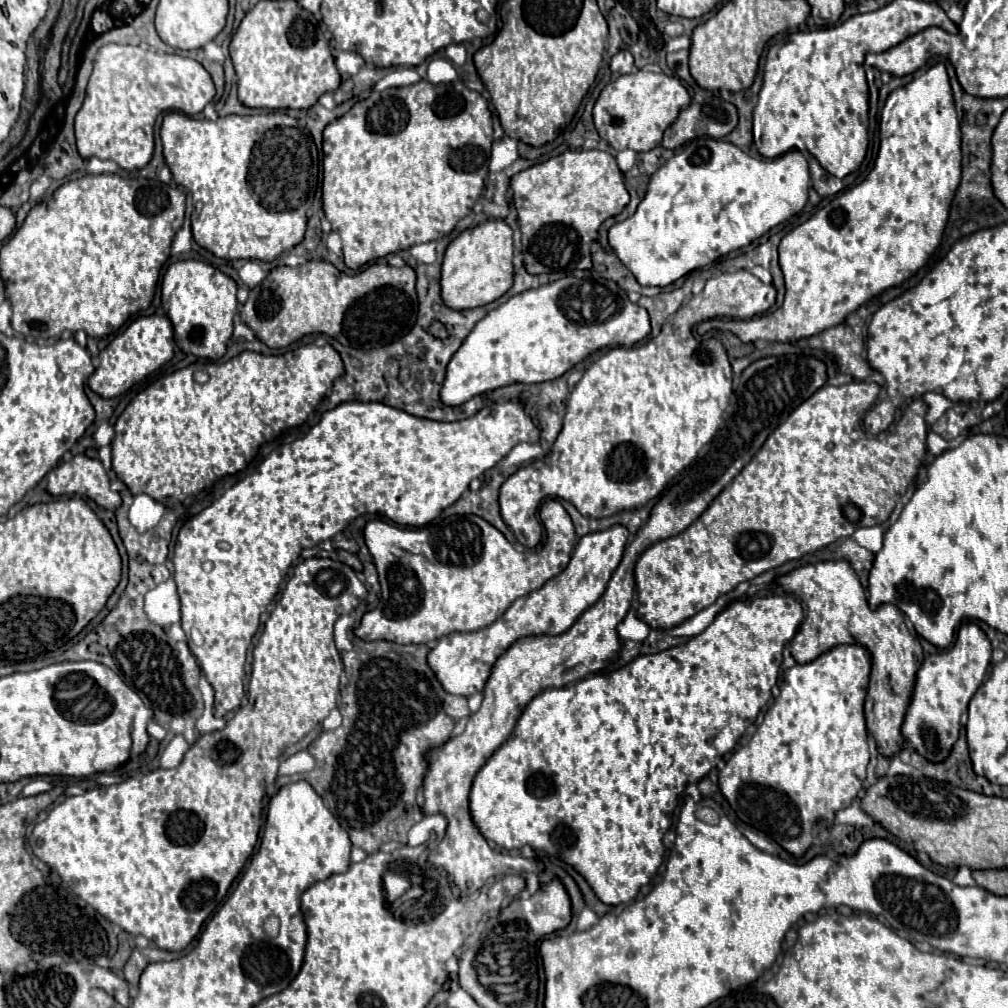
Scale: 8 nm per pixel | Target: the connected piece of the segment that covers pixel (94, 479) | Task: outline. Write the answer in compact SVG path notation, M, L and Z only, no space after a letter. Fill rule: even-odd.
M77 454L71 462L53 468L47 474L47 492L51 496L91 498L105 510L121 506L121 496L109 490L109 478L103 464L85 454Z

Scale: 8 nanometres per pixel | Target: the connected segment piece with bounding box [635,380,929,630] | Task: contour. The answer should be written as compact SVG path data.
M855 380L855 382L843 384L843 386L825 384L811 398L807 398L801 406L797 406L789 414L789 418L779 428L775 428L775 432L767 438L767 442L761 446L761 450L753 456L753 460L723 488L723 492L711 502L711 506L687 530L683 530L681 534L677 534L673 538L667 538L667 540L661 540L661 542L649 546L641 554L641 558L637 560L637 566L635 566L635 582L637 582L637 594L639 594L639 608L637 608L639 616L651 628L671 630L671 628L679 626L681 622L689 620L691 616L695 616L697 612L701 612L707 606L711 606L719 596L731 592L741 582L747 582L747 580L763 574L767 570L775 570L777 566L781 566L781 564L785 564L789 560L799 560L801 556L805 556L809 552L815 552L819 548L825 548L831 542L837 542L839 538L849 538L849 536L853 536L853 532L857 528L885 524L889 520L889 516L893 514L895 506L897 506L897 496L903 496L907 492L907 488L915 480L917 470L919 470L919 466L921 466L921 462L923 462L923 458L927 454L927 422L925 422L925 416L927 416L929 406L925 404L923 399L913 400L905 409L903 418L900 418L896 423L895 432L887 432L887 434L883 434L879 438L877 436L867 436L865 430L859 430L859 422L865 416L865 412L875 404L875 400L879 396L879 390L881 390L881 386L875 384L875 382L857 382Z

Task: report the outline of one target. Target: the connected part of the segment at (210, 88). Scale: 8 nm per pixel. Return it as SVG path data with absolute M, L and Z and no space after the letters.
M105 44L97 54L99 56L95 58L95 68L87 84L85 102L75 116L75 138L81 158L97 156L99 160L113 160L123 170L141 170L149 164L153 154L153 126L157 116L167 110L181 110L187 116L195 116L215 96L215 86L209 72L191 58L123 44Z

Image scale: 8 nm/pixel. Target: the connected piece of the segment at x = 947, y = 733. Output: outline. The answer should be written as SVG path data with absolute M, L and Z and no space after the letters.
M963 624L949 652L931 654L917 672L911 704L903 720L903 736L929 762L941 762L949 756L951 746L959 738L961 714L967 710L971 696L977 692L991 662L991 642L977 624Z

